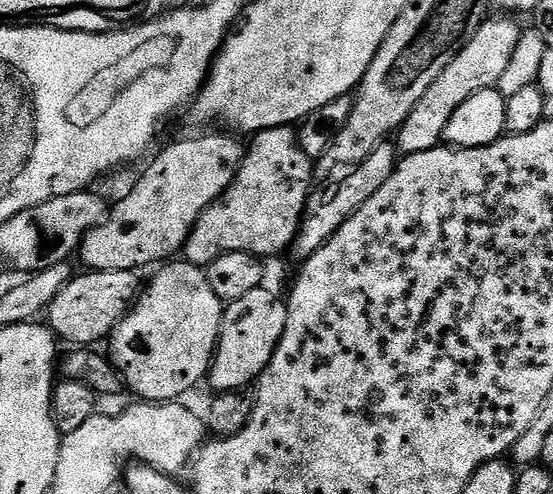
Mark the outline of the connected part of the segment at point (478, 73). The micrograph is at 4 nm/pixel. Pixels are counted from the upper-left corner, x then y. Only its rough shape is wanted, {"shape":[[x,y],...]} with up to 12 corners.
{"shape":[[488,17],[397,131],[406,156],[443,142],[469,96],[498,87],[521,26]]}

